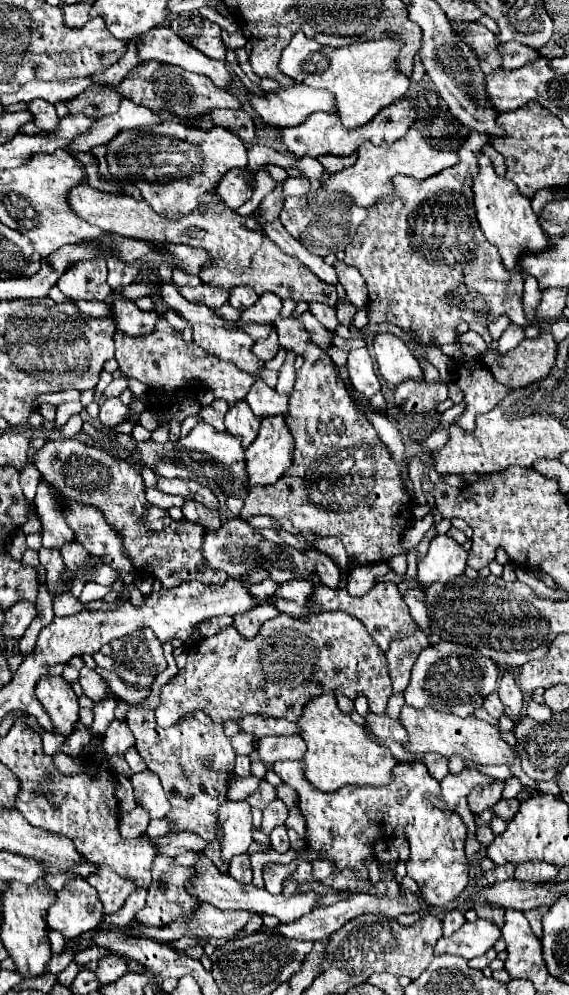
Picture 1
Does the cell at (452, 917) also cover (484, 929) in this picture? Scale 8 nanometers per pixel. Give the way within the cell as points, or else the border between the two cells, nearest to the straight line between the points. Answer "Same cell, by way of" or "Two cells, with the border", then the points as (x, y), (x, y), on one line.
Two cells, with the border (442, 936), (453, 936), (453, 933), (455, 933), (455, 931), (458, 931), (466, 923), (466, 921)

